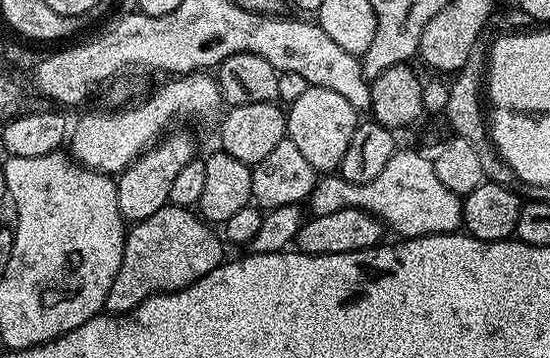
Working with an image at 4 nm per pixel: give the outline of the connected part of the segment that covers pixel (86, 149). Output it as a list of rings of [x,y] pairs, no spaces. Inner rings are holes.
[[[203,70],[177,74],[141,103],[133,102],[119,109],[108,109],[112,111],[92,111],[77,123],[75,120],[70,131],[71,158],[91,171],[116,177],[173,126],[172,119],[197,119],[200,123],[207,119],[215,120],[222,111],[220,85],[213,76],[211,79],[208,75],[211,74]]]

